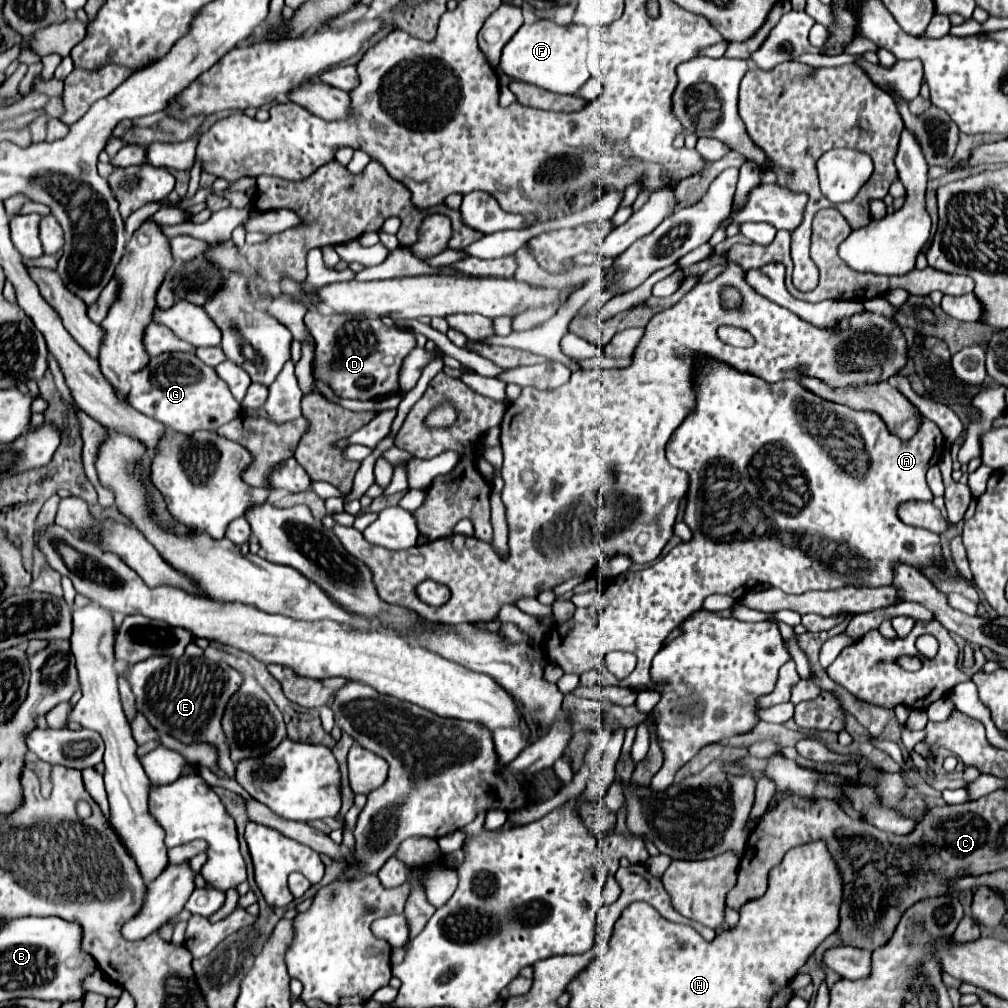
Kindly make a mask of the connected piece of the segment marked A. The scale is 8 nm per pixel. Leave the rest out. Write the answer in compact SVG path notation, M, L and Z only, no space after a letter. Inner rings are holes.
M698 360L698 374L700 380L696 382L696 394L698 394L698 406L696 410L682 422L680 428L676 428L676 432L672 434L668 446L666 446L666 458L672 466L676 468L688 468L690 474L690 490L688 490L688 504L686 504L686 512L684 512L684 522L692 528L694 538L690 542L682 542L680 546L672 548L662 560L658 560L654 566L638 570L638 572L626 572L618 578L614 578L612 582L608 582L606 590L604 590L604 600L606 606L600 612L600 616L596 618L596 614L590 614L594 618L588 618L586 622L582 622L578 618L578 612L574 614L574 618L570 620L572 628L576 628L576 632L582 632L582 626L590 626L596 620L596 630L588 632L588 638L580 640L580 658L574 658L574 662L560 662L560 654L562 656L570 656L570 652L566 652L560 644L558 650L554 650L554 630L548 634L544 648L546 648L546 656L552 664L560 666L564 672L574 672L574 674L582 674L590 668L598 668L600 678L604 680L604 686L622 686L622 688L634 688L634 686L650 686L650 662L654 658L654 654L662 648L662 642L666 640L666 636L680 626L680 622L688 616L688 612L696 612L698 608L702 608L702 602L706 596L710 594L738 594L740 590L748 590L754 588L756 584L770 584L774 588L780 588L786 594L804 594L808 590L836 590L836 588L844 588L844 586L890 586L892 584L892 566L898 562L910 564L910 566L928 566L934 564L936 560L940 560L940 538L934 532L928 532L924 528L914 528L914 526L906 526L898 520L896 508L900 502L904 500L932 500L932 492L926 484L926 472L932 466L932 462L938 462L938 452L940 446L944 442L940 428L922 416L918 432L910 438L910 440L900 440L896 434L890 434L890 430L886 428L884 420L880 418L880 414L872 412L872 410L852 410L848 406L842 404L834 404L828 402L824 398L818 398L816 394L808 392L806 388L802 388L798 382L794 380L784 380L782 384L766 384L764 380L758 380L750 374L738 372L726 364L718 364L712 360ZM718 480L730 480L730 486L714 486ZM612 650L622 650L622 652L632 652L636 654L638 662L634 672L624 678L618 680L614 678L608 670L606 670L606 662L604 656Z

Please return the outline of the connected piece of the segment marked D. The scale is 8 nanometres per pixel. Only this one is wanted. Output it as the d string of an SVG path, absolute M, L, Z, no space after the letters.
M308 310L304 320L316 340L314 374L324 380L340 398L372 400L398 392L398 372L402 360L416 346L410 330L386 326L380 318L322 314L318 310Z

